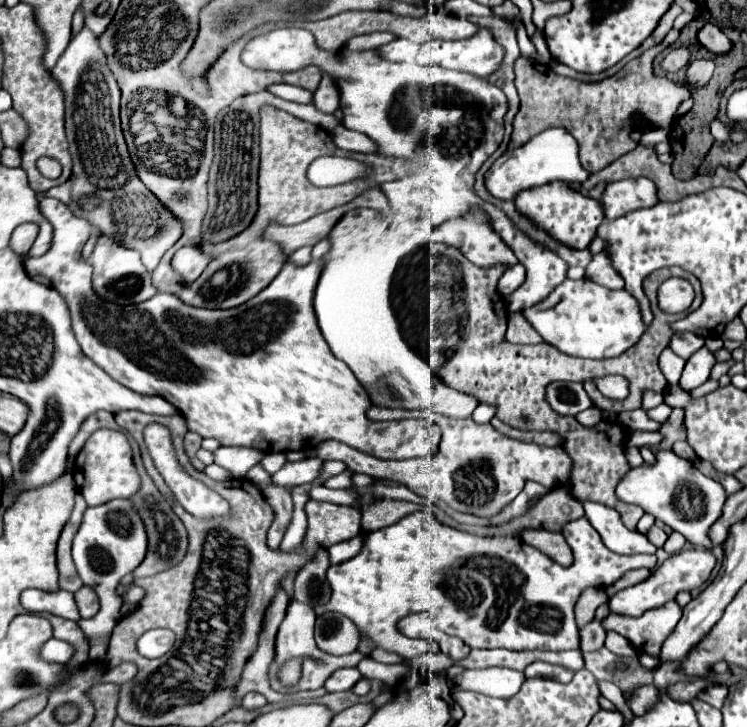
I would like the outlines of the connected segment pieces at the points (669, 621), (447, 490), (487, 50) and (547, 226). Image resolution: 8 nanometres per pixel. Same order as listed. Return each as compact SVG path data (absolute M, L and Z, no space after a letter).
M670 601L662 607L650 609L640 617L624 617L610 613L604 617L602 627L606 631L616 631L626 637L638 651L658 657L664 639L672 633L682 617L682 607L676 601Z
M434 417L434 421L442 429L442 441L438 453L432 457L416 457L404 461L386 461L366 455L358 449L352 449L340 441L324 441L316 455L322 459L340 459L354 473L370 475L372 479L396 481L412 489L414 493L426 497L428 501L440 499L448 503L452 509L478 515L478 517L494 517L498 515L524 487L528 479L540 481L546 489L556 485L564 485L570 475L572 461L562 447L546 447L536 443L514 441L502 433L498 433L490 423L478 425L472 419L448 419Z
M480 25L478 33L474 33L472 37L464 37L460 41L428 41L426 45L422 45L420 55L418 55L418 63L422 65L438 65L444 69L458 69L458 71L466 71L472 73L476 77L488 77L490 73L494 73L500 67L500 61L504 57L502 47L494 41L492 29L486 25Z
M560 181L522 191L514 199L514 205L526 219L536 223L556 241L564 241L564 245L572 245L572 249L586 249L592 237L596 235L598 225L604 221L602 205L598 201L584 197L580 191L572 191L566 183Z

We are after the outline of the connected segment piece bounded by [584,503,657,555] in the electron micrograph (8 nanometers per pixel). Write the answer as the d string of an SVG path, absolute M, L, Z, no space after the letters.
M584 503L584 511L588 521L598 529L604 545L620 555L655 554L654 547L642 533L626 531L620 521L620 513L616 509L608 509L600 503Z

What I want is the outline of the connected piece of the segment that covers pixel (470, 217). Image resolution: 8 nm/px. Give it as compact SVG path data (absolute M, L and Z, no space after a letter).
M472 209L464 217L454 217L446 223L438 225L436 237L432 237L432 241L458 245L462 249L462 253L466 255L466 259L470 259L478 267L492 267L498 263L504 263L506 267L516 265L516 257L514 257L512 249L508 249L508 245L504 245L504 241L500 241L500 235L488 225L488 217L484 217L484 213L480 213L480 209Z

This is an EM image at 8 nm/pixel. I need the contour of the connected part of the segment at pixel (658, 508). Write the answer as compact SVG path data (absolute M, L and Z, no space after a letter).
M660 451L656 455L654 467L644 463L642 467L626 473L626 477L616 487L616 495L626 503L640 505L646 513L682 533L690 543L704 547L712 547L706 533L710 525L720 517L722 505L726 501L726 491L718 481L702 475L690 461L680 459L672 451Z

